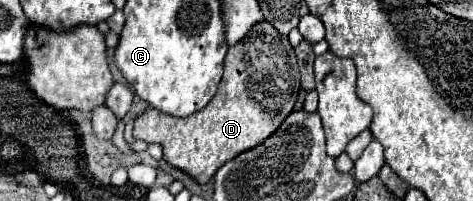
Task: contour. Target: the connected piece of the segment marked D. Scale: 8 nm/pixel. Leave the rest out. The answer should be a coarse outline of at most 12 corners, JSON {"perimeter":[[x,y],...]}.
{"perimeter":[[267,20],[231,46],[213,100],[147,108],[133,136],[199,184],[293,110],[293,46]]}

